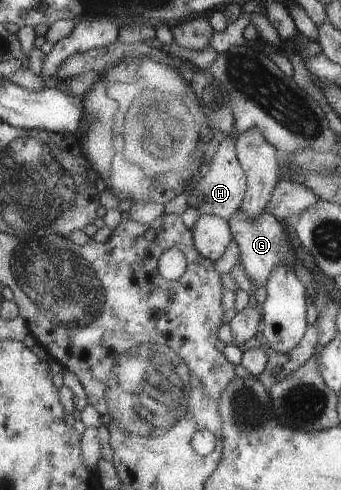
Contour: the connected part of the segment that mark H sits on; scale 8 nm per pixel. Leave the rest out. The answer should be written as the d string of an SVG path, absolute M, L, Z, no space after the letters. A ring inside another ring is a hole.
M233 134L220 142L209 164L208 172L194 185L194 190L188 198L190 207L196 208L201 215L214 215L228 220L241 208L247 191L247 176L237 157Z

